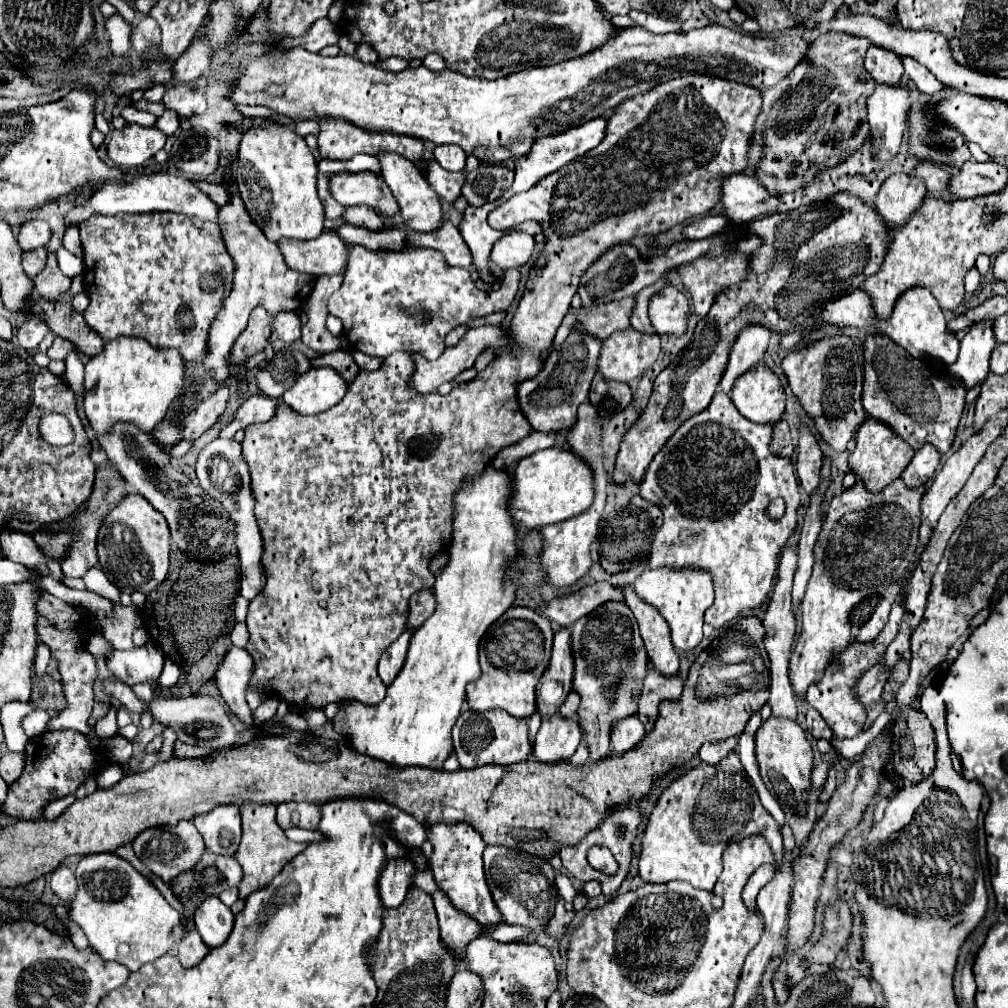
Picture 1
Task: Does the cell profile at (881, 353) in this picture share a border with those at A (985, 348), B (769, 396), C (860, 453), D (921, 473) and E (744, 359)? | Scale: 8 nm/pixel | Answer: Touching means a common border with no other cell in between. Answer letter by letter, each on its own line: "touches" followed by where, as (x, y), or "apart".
A: touches (959, 379)
B: apart
C: touches (892, 430)
D: touches (932, 446)
E: apart

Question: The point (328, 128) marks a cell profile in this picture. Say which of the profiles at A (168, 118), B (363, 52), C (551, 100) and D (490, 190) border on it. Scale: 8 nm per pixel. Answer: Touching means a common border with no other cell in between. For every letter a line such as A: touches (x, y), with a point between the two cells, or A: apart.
A: apart
B: apart
C: touches (373, 131)
D: apart

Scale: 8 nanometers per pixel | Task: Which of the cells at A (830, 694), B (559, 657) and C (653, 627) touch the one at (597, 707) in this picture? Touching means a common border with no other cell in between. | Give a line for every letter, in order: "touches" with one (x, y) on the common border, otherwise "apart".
A: apart
B: touches (573, 656)
C: touches (638, 628)

